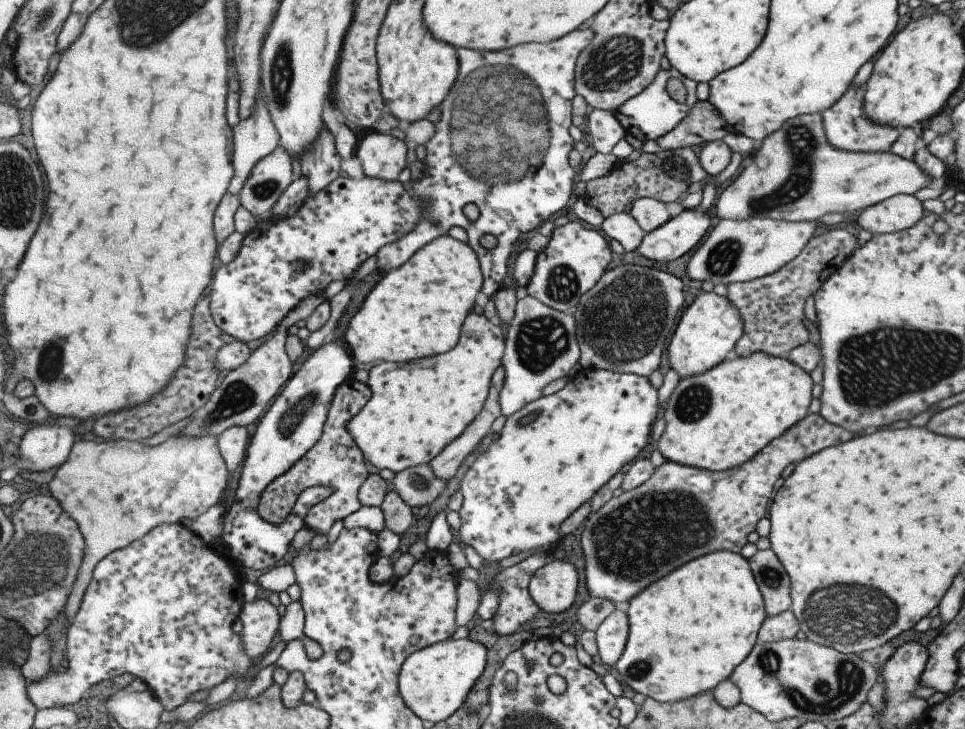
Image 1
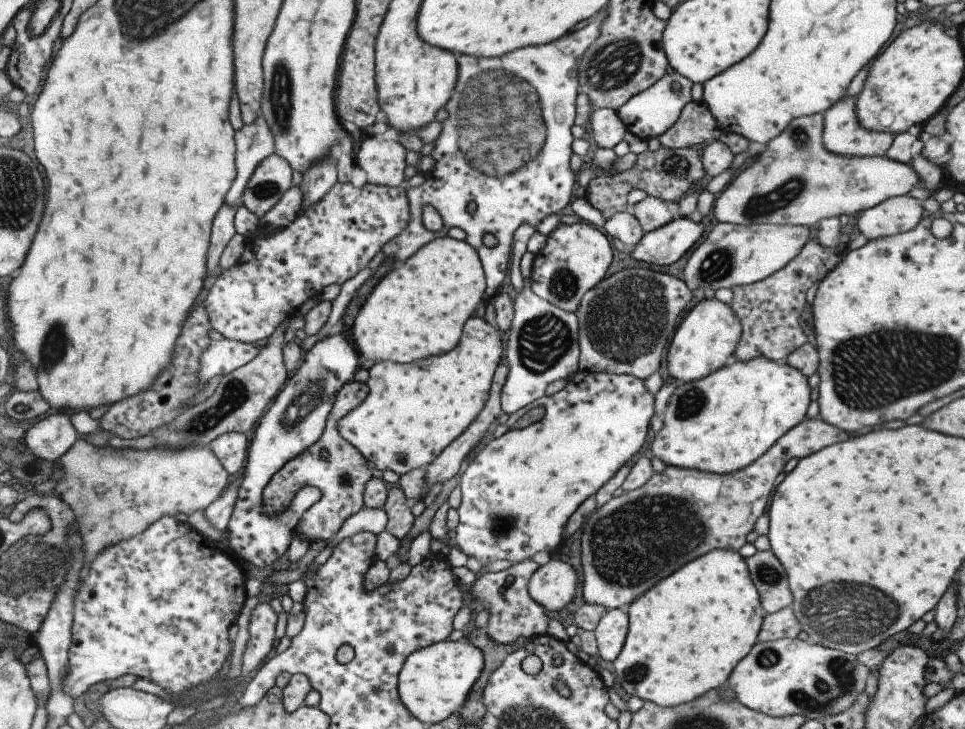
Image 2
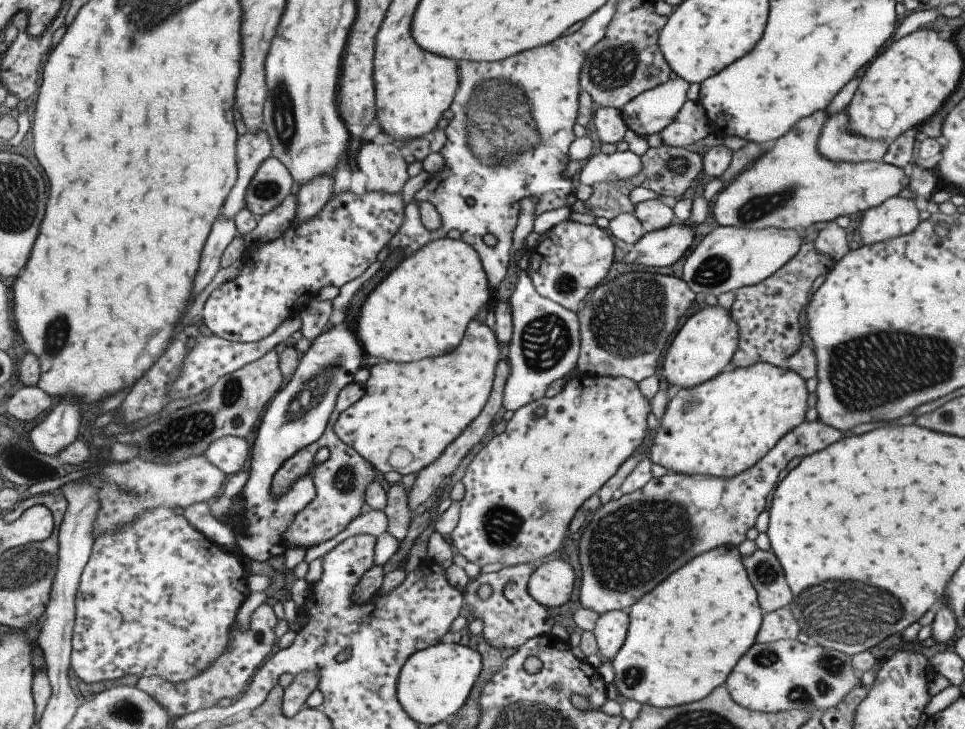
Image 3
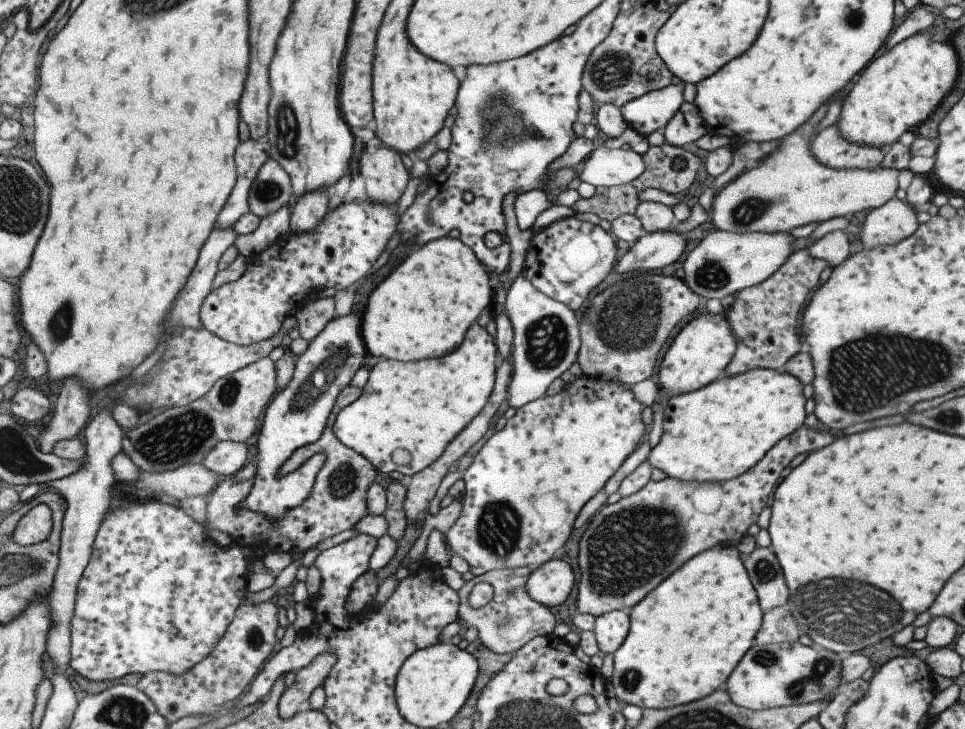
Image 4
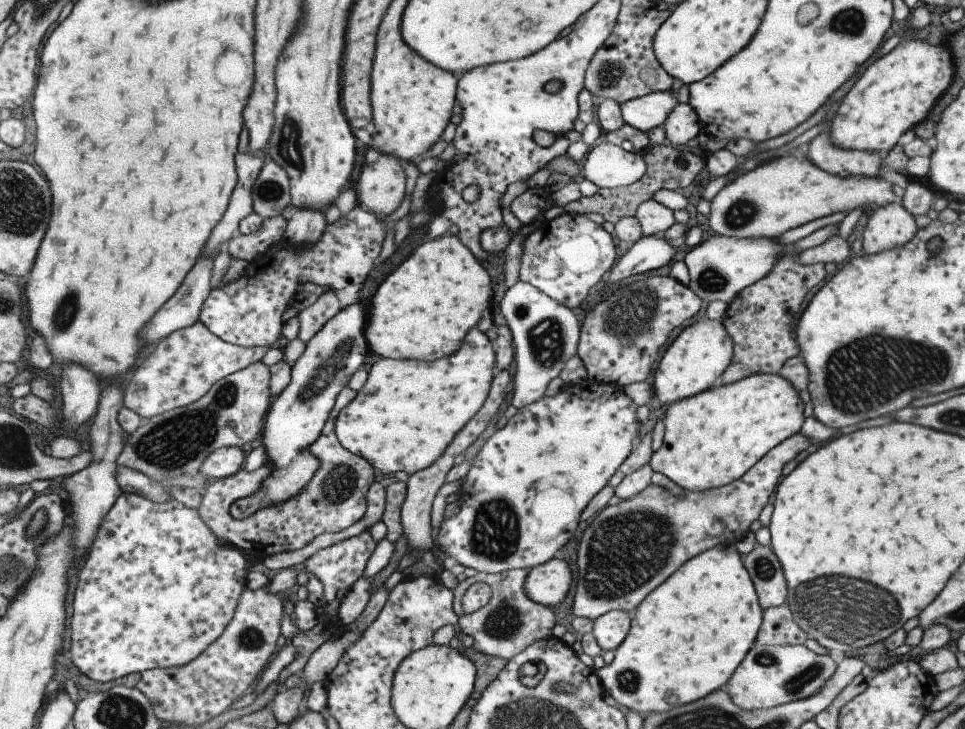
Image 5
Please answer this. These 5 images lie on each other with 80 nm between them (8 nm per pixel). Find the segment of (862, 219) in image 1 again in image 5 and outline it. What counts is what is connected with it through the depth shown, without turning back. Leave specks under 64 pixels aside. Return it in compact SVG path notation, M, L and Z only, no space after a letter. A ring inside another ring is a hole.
M899 201L878 207L868 217L862 233L865 255L902 247L916 233L914 216Z

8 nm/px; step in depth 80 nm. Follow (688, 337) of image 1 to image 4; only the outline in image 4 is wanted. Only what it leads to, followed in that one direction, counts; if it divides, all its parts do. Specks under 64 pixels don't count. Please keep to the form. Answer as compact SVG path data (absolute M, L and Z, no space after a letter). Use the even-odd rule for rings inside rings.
M709 312L687 322L663 356L657 372L660 388L666 394L676 395L694 391L712 380L729 364L736 349L736 338L724 314Z

